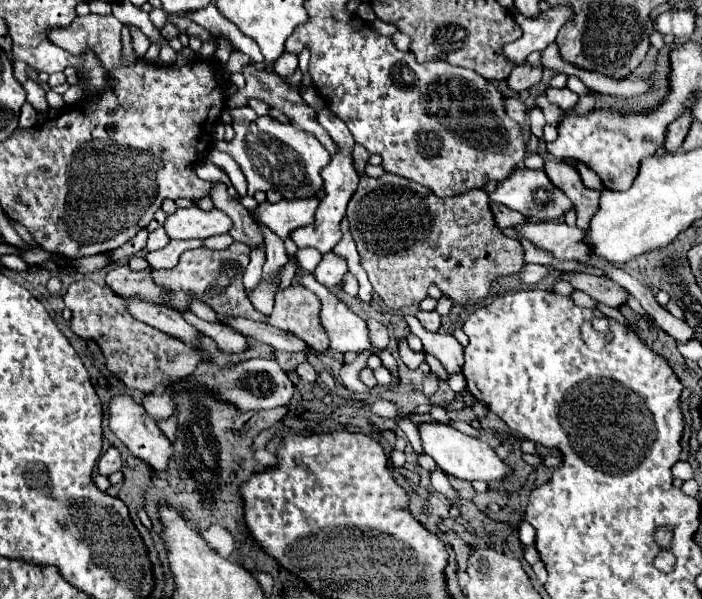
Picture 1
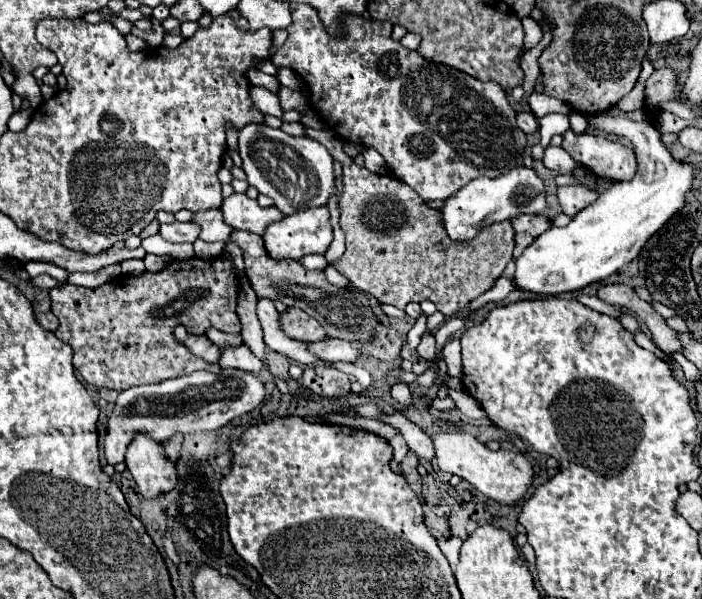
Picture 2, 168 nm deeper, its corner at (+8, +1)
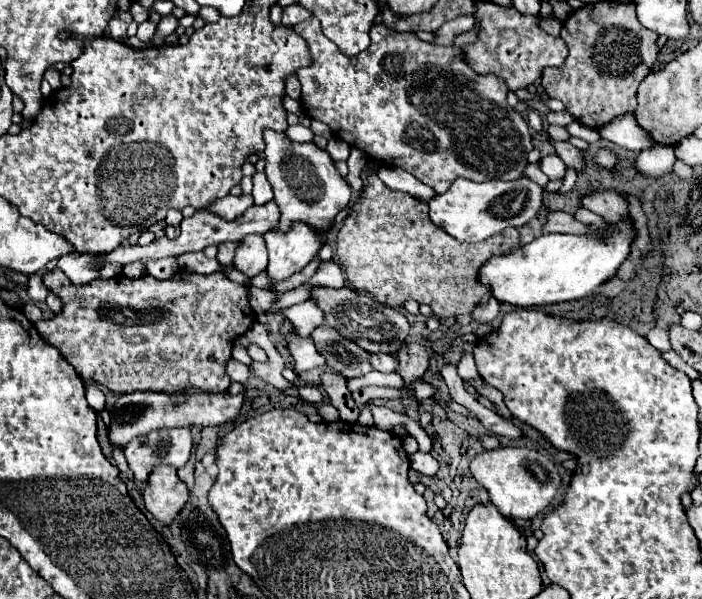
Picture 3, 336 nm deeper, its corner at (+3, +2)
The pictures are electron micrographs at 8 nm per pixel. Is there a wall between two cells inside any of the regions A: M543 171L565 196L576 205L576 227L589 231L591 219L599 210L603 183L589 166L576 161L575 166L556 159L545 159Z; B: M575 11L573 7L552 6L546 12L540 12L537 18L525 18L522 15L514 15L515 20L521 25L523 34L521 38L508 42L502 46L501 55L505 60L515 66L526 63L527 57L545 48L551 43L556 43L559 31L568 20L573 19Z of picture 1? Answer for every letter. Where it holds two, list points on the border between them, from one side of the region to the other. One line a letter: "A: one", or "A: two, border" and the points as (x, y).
A: two, border (575, 166), (582, 181), (588, 187), (602, 190)
B: one

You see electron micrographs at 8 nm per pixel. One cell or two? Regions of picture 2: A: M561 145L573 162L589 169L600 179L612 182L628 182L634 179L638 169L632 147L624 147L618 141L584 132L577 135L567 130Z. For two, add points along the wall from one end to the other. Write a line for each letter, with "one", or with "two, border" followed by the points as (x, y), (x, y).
A: one

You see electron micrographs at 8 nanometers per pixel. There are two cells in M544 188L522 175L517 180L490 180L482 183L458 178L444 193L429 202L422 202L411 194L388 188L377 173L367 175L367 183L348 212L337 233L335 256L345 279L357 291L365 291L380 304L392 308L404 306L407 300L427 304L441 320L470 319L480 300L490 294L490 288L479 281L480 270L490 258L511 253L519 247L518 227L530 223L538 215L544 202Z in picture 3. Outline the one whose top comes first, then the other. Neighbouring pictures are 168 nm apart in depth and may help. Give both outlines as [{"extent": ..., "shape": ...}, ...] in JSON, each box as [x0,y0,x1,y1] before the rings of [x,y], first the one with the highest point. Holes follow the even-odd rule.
[{"extent":[335,173,519,320],"shape":[[[377,173],[367,175],[367,183],[363,187],[356,204],[350,208],[348,216],[341,224],[337,233],[338,242],[335,256],[345,279],[357,291],[365,291],[380,304],[392,308],[404,306],[407,300],[416,300],[419,305],[427,304],[435,317],[441,320],[462,320],[460,316],[470,319],[473,309],[480,300],[490,294],[490,288],[479,281],[480,270],[490,258],[511,253],[519,247],[519,230],[508,227],[501,233],[489,236],[485,241],[477,243],[462,243],[455,241],[445,230],[439,229],[430,221],[427,202],[422,202],[411,194],[405,194],[388,188]]]},{"extent":[428,175,544,243],"shape":[[[522,175],[517,180],[490,180],[482,183],[458,178],[444,193],[432,198],[428,204],[429,218],[439,229],[445,230],[455,241],[477,243],[501,233],[508,227],[530,223],[538,215],[544,202],[544,188]]]}]

